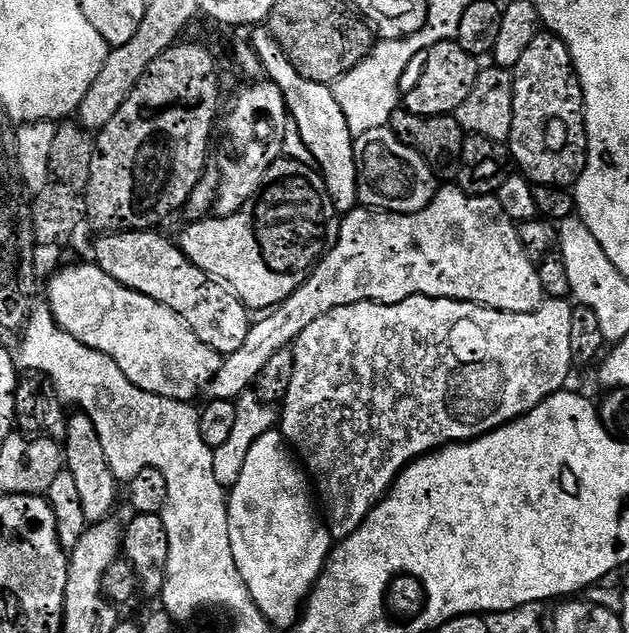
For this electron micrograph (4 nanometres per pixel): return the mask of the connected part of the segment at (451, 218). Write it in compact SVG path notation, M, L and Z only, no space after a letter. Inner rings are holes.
M442 186L439 187L438 193L434 195L432 203L424 206L424 210L419 212L388 212L358 206L354 211L343 215L338 225L338 239L330 245L330 251L318 261L318 265L314 267L314 271L311 272L309 278L284 303L279 304L269 314L263 315L266 317L259 324L258 321L251 323L248 330L248 338L244 338L244 346L240 346L240 350L236 350L236 354L223 359L216 378L210 383L208 389L209 399L237 401L242 393L251 391L254 381L257 380L260 374L260 370L264 370L264 365L272 359L272 354L291 347L298 336L304 334L304 330L308 326L312 326L312 322L316 322L316 318L336 310L340 306L352 306L353 304L368 302L369 300L377 304L395 304L396 302L404 302L404 298L412 298L413 296L435 296L445 300L463 300L469 304L479 304L485 308L500 310L501 312L536 312L539 306L543 304L544 293L542 291L542 283L540 282L540 274L538 273L538 264L524 250L524 246L518 237L515 221L511 220L508 214L505 213L503 206L498 201L497 195L470 196L457 186Z

